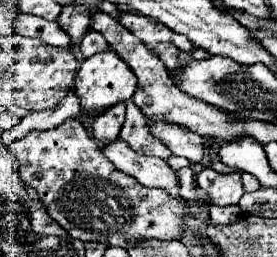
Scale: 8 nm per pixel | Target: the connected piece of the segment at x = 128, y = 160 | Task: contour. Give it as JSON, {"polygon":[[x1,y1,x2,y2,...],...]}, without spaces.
{"polygon":[[123,139,103,147,103,155,123,173,135,177,143,187,165,189,171,197,179,199,177,173,159,157,145,157,135,153]]}

